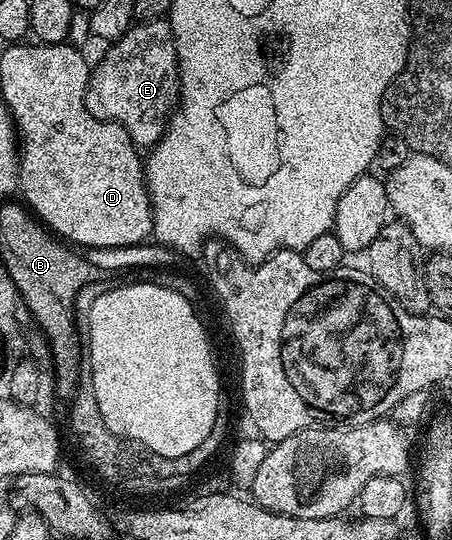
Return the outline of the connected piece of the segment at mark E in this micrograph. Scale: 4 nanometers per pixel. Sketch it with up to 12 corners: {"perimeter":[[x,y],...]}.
{"perimeter":[[170,22],[93,66],[86,110],[153,147],[180,100]]}

